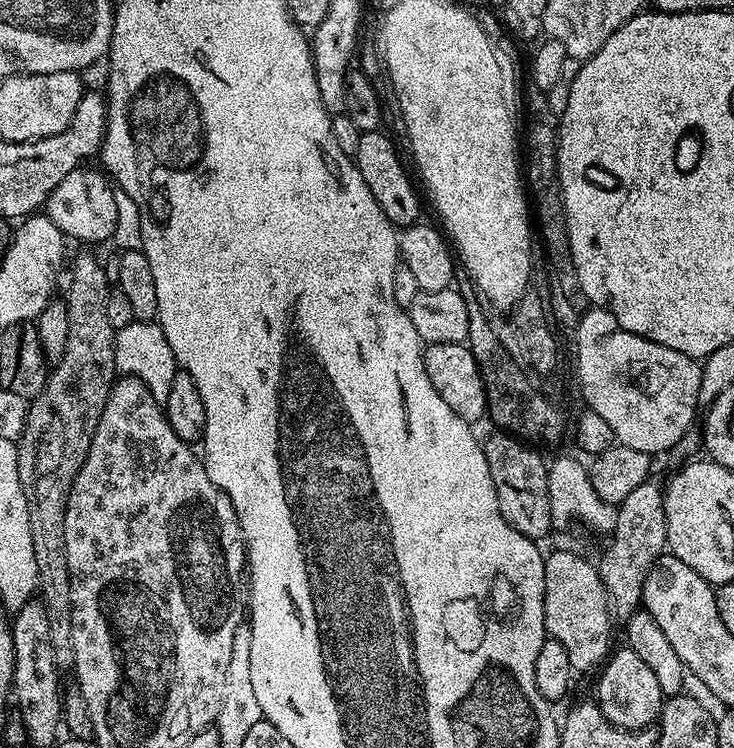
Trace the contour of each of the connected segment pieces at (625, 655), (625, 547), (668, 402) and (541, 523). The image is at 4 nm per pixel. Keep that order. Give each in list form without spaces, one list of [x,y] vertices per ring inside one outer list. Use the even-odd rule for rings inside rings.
[[[627,646],[618,648],[599,669],[600,677],[596,680],[594,702],[613,728],[624,728],[627,732],[634,732],[638,728],[655,725],[659,721],[660,710],[666,697],[662,686],[658,686],[654,673],[650,671],[650,666],[646,666],[646,662],[642,662],[642,658],[638,658],[638,654],[634,654],[634,650]]]
[[[655,479],[642,482],[616,508],[616,523],[613,524],[608,545],[598,559],[602,586],[608,595],[608,606],[617,621],[626,622],[642,604],[644,579],[652,563],[665,555],[668,547],[666,514],[664,513],[664,488],[656,485]]]
[[[592,306],[581,316],[584,317],[576,324],[576,376],[580,379],[583,403],[606,421],[615,443],[649,454],[675,449],[689,435],[691,428],[688,427],[698,420],[696,408],[701,407],[701,365],[691,356],[670,350],[670,346],[658,346],[658,342],[630,334],[630,330],[618,326],[614,314],[607,308]]]
[[[492,430],[488,437],[483,437],[482,447],[486,454],[486,466],[490,466],[490,478],[494,482],[494,490],[498,498],[498,510],[518,534],[526,534],[532,540],[543,541],[543,536],[554,528],[552,511],[550,510],[550,494],[548,493],[548,464],[535,452],[531,443],[525,442],[511,432]]]

